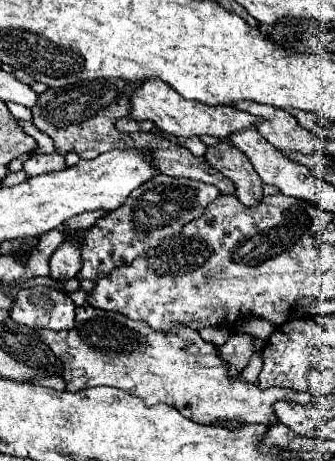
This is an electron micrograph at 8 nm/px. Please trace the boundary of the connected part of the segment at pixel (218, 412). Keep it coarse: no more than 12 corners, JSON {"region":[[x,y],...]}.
{"region":[[76,307],[36,329],[68,391],[118,387],[184,417],[276,425],[308,393],[230,379],[218,349]]}

